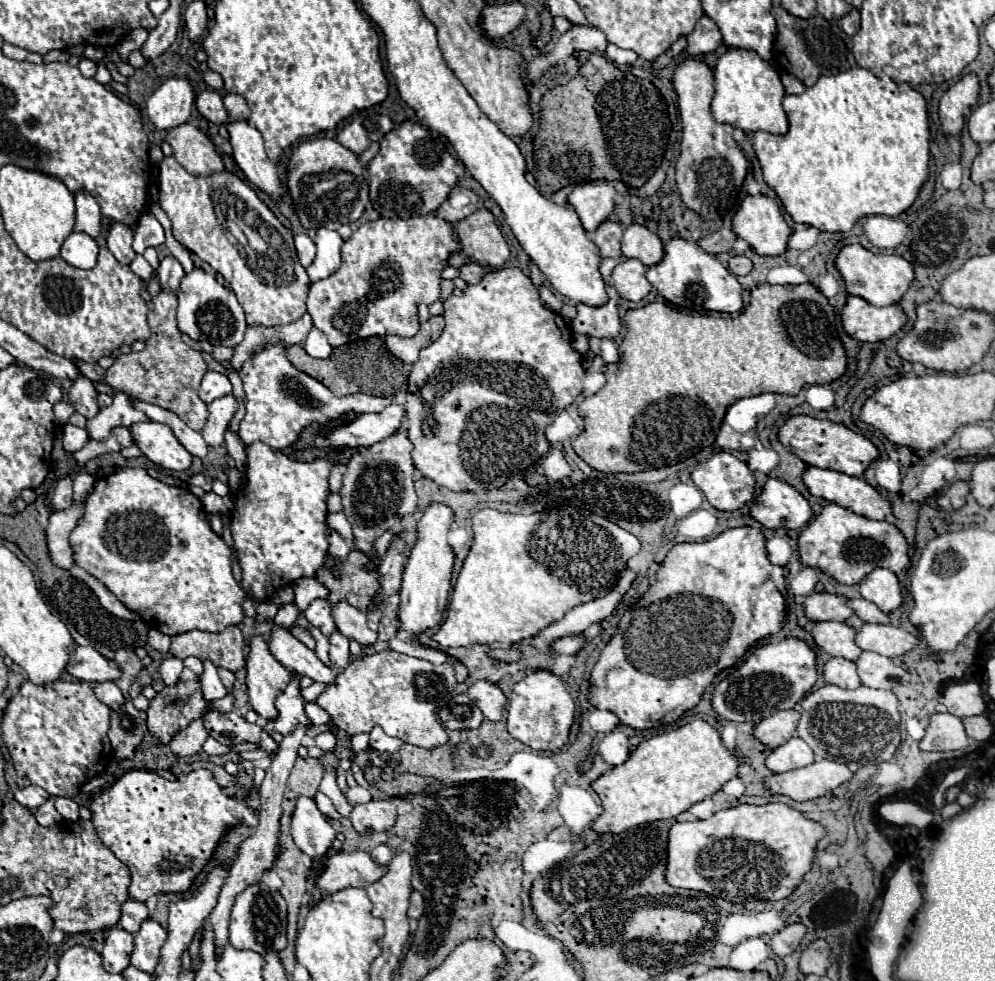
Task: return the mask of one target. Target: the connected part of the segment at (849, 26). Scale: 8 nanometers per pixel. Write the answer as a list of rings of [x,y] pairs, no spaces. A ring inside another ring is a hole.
[[[851,9],[841,21],[839,21],[839,27],[847,33],[847,35],[855,35],[857,29],[859,29],[859,23],[861,23],[861,15],[857,9]]]

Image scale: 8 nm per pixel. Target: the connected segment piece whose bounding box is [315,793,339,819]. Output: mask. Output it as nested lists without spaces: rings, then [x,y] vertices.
[[[317,793],[315,803],[317,803],[317,807],[319,807],[319,811],[321,811],[321,813],[325,813],[325,815],[329,815],[329,817],[333,817],[333,819],[339,819],[339,813],[335,811],[335,807],[333,807],[331,799],[329,799],[329,797],[325,797],[323,793]]]

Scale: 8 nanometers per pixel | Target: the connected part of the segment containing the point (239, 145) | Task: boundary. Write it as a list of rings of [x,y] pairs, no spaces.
[[[247,121],[227,123],[227,131],[233,145],[233,159],[243,175],[249,179],[249,183],[259,187],[277,203],[281,199],[283,187],[277,175],[277,167],[263,151],[261,133],[255,127],[249,127]]]

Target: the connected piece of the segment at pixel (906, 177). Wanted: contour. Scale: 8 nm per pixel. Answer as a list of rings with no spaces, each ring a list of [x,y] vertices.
[[[855,67],[855,69],[849,69],[849,71],[839,73],[839,75],[819,77],[813,87],[805,89],[799,95],[785,95],[783,109],[785,109],[785,113],[789,117],[789,131],[785,135],[771,135],[771,133],[757,131],[755,137],[753,137],[753,147],[755,147],[757,159],[761,163],[763,177],[767,181],[767,185],[779,195],[779,199],[783,201],[785,211],[793,217],[793,221],[807,223],[811,227],[817,227],[819,231],[849,231],[861,217],[869,217],[869,215],[897,217],[899,213],[903,213],[905,209],[909,209],[913,205],[913,201],[917,199],[917,195],[921,191],[921,185],[929,177],[931,129],[929,129],[929,117],[927,117],[925,97],[919,91],[915,91],[909,83],[897,85],[889,77],[887,79],[879,79],[879,77],[875,77],[871,71],[867,71],[863,67]]]

